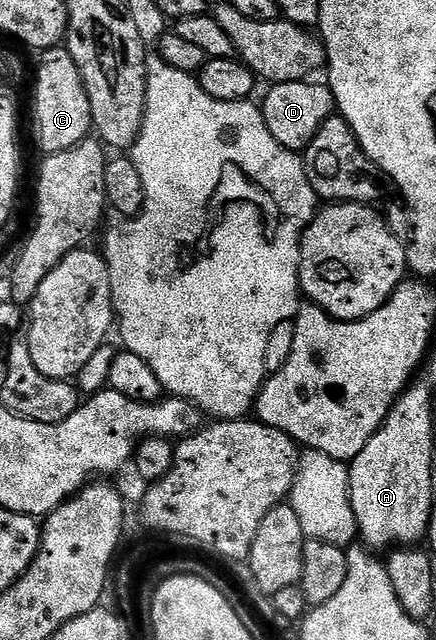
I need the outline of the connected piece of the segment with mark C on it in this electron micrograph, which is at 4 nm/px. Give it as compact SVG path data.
M58 47L44 50L37 65L37 86L33 89L33 129L37 132L37 145L42 154L67 151L90 136L93 120L91 103L87 99L85 84L75 59L71 59L68 48Z

